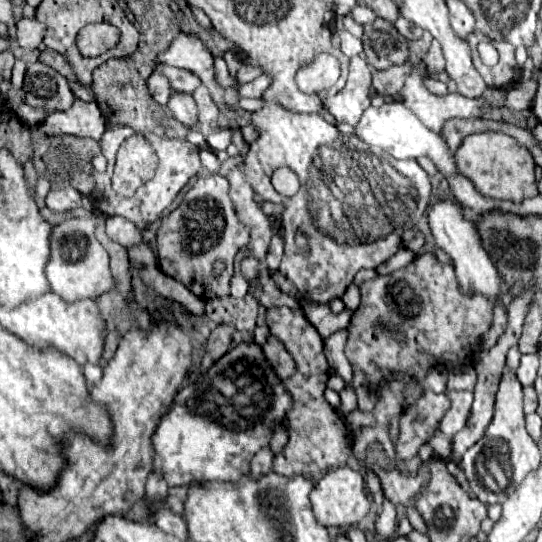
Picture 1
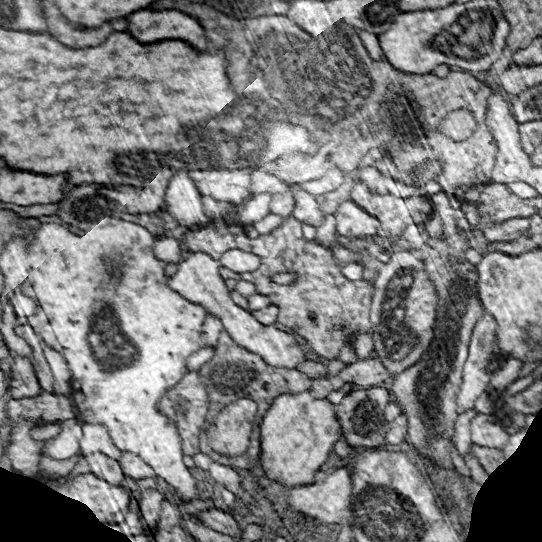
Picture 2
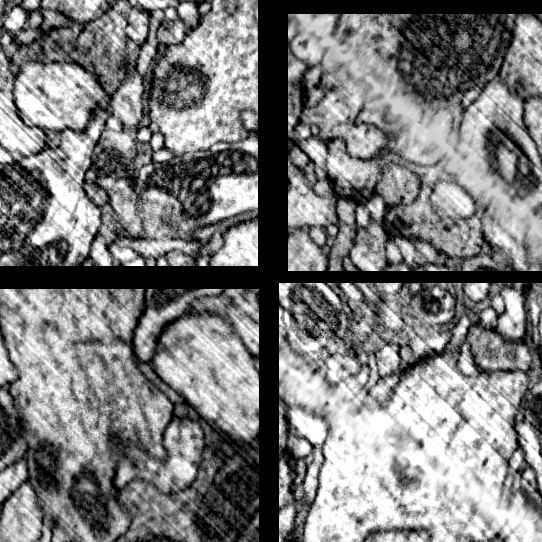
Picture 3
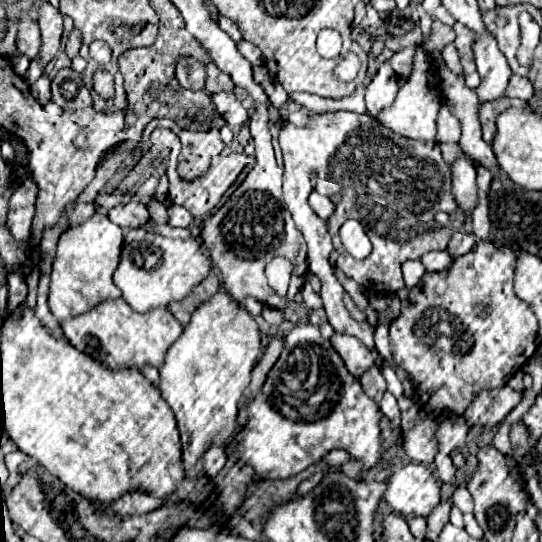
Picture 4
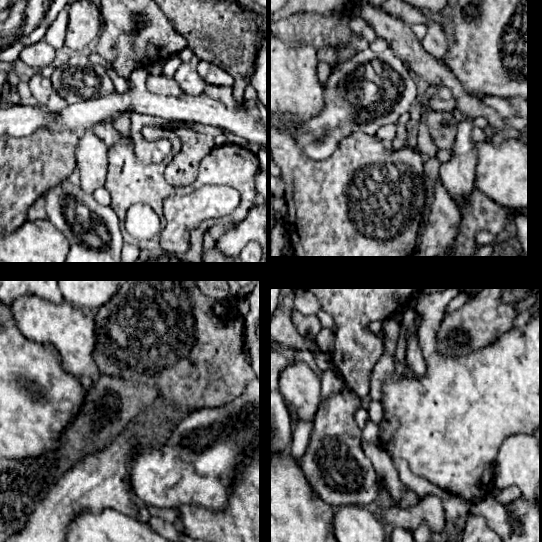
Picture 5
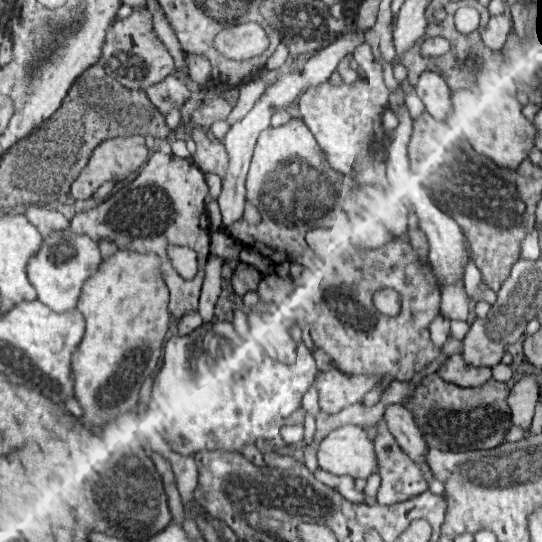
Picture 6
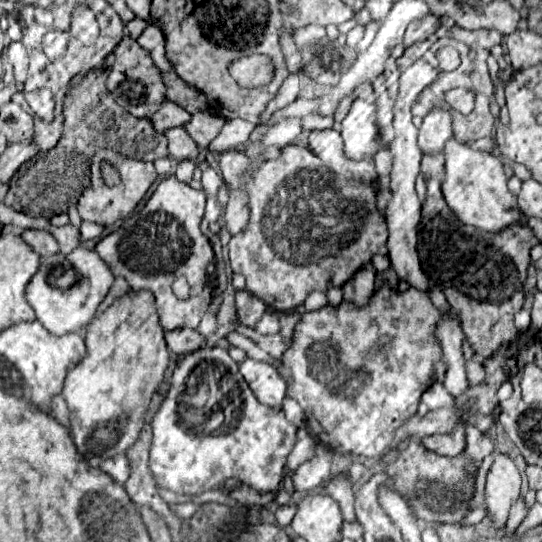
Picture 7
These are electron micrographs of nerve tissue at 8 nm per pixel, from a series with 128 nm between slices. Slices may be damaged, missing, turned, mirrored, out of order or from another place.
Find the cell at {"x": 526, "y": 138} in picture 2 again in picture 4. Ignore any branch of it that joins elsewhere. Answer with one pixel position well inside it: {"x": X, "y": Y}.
{"x": 191, "y": 74}

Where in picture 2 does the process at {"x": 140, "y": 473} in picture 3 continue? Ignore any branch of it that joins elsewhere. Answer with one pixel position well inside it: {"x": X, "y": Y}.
{"x": 146, "y": 26}

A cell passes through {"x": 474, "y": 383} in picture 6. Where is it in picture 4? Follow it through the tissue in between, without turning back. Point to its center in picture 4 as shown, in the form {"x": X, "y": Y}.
{"x": 538, "y": 419}

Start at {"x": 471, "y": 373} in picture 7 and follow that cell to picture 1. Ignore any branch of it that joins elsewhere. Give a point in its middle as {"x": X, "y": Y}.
{"x": 527, "y": 371}

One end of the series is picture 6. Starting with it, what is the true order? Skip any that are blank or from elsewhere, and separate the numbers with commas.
6, 7, 4, 1, 5, 3, 2

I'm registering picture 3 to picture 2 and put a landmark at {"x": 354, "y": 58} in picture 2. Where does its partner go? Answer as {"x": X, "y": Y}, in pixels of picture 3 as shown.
{"x": 471, "y": 75}

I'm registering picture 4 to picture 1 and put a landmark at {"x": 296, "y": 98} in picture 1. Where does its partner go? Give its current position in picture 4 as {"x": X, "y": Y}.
{"x": 322, "y": 85}

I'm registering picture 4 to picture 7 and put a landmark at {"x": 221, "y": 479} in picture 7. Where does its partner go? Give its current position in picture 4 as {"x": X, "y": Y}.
{"x": 325, "y": 457}

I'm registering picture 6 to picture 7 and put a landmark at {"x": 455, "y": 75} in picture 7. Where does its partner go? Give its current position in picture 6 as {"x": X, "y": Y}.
{"x": 453, "y": 20}

